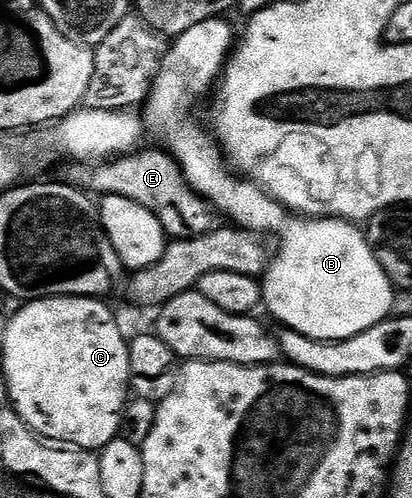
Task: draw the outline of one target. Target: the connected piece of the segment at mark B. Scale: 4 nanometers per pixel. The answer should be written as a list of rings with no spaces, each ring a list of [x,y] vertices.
[[[223,18],[206,20],[193,26],[193,30],[185,30],[185,34],[174,37],[173,43],[168,47],[165,58],[161,62],[161,70],[153,82],[151,92],[145,97],[145,107],[142,109],[144,112],[141,112],[142,119],[150,135],[152,132],[153,135],[167,140],[166,147],[179,163],[179,169],[183,171],[183,178],[187,181],[187,185],[203,197],[220,217],[228,216],[231,219],[228,221],[232,225],[244,228],[247,232],[256,232],[260,237],[275,236],[276,242],[279,243],[279,253],[276,256],[274,253],[270,257],[267,271],[261,277],[261,283],[263,304],[280,320],[280,325],[283,328],[292,328],[294,332],[300,332],[314,340],[353,338],[369,330],[369,326],[377,326],[377,322],[391,316],[391,307],[396,293],[391,279],[387,277],[385,270],[377,262],[373,250],[367,245],[366,235],[360,229],[358,232],[355,229],[358,227],[349,220],[308,218],[289,212],[258,184],[232,174],[222,147],[212,137],[211,141],[195,125],[195,120],[191,117],[191,107],[214,84],[216,87],[233,51],[231,28],[225,21],[226,19]]]

